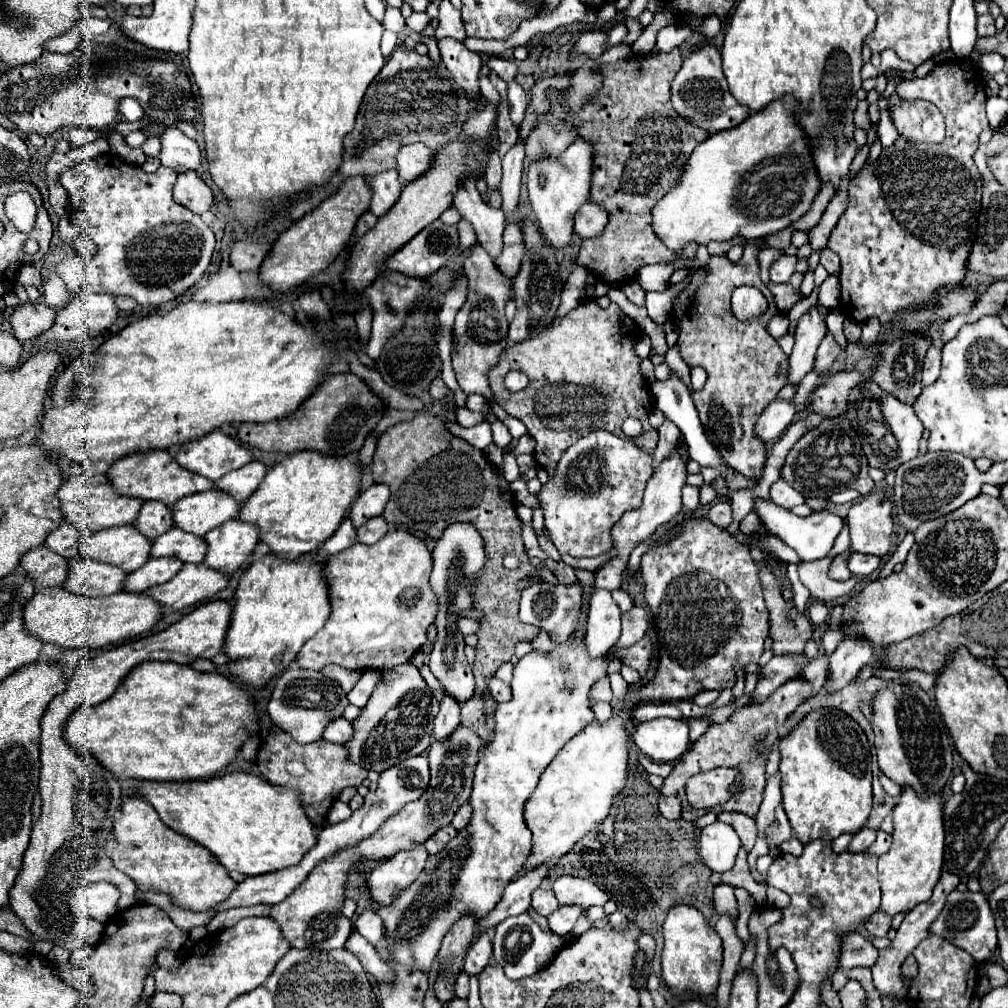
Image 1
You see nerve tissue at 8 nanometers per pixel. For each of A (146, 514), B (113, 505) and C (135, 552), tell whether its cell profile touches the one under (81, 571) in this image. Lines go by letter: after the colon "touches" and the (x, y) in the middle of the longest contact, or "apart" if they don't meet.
A: apart
B: apart
C: touches (104, 561)

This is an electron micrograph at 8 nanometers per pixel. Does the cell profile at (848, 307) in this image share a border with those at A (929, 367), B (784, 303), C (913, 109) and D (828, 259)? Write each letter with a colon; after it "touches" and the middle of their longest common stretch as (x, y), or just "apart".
A: apart
B: apart
C: touches (940, 113)
D: touches (838, 257)

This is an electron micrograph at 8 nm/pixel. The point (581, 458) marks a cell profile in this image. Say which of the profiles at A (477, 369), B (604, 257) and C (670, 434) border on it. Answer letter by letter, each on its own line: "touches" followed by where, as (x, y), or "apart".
A: apart
B: apart
C: touches (651, 463)

